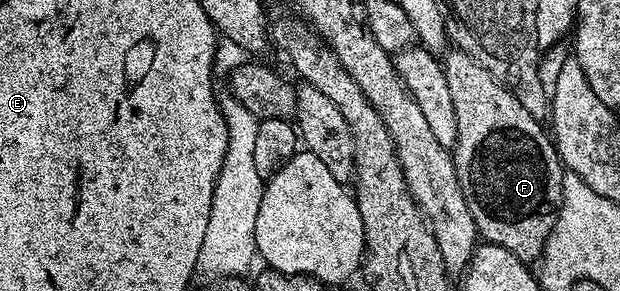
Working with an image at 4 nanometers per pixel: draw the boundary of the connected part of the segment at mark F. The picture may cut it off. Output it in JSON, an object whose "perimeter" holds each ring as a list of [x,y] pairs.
{"perimeter":[[[458,47],[452,48],[442,58],[441,64],[447,72],[449,95],[453,95],[453,107],[457,111],[457,143],[453,150],[455,170],[469,215],[473,215],[475,232],[484,242],[500,245],[523,262],[538,262],[543,256],[543,246],[551,228],[555,226],[553,207],[561,201],[561,162],[552,138],[545,129],[543,134],[539,126],[542,124],[537,118],[529,115],[519,100],[468,53]]]}

